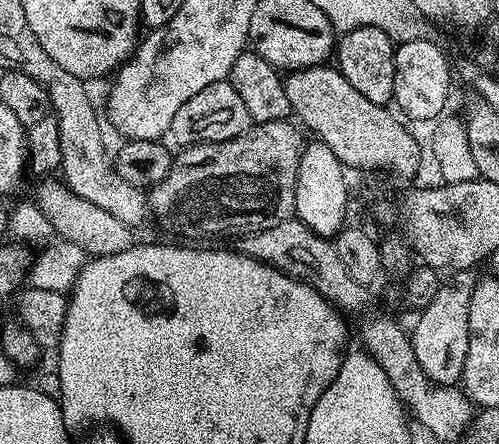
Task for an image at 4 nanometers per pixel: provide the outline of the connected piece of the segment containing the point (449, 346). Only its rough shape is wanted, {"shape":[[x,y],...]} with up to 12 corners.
{"shape":[[474,275],[438,285],[411,329],[432,382],[457,386]]}

